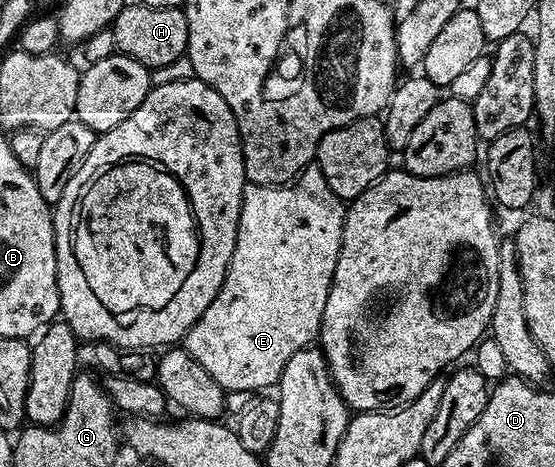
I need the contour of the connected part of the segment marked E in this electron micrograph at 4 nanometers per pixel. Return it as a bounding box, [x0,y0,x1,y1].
[185,166,346,394]

